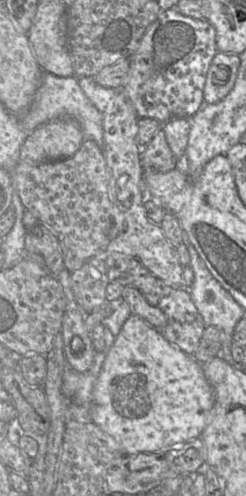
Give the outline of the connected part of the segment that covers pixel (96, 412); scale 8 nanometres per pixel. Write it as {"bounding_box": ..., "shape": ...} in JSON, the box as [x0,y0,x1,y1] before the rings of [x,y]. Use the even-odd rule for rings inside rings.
{"bounding_box":[90,314,214,454],"shape":[[[131,314],[123,324],[118,335],[115,337],[112,347],[106,353],[102,369],[92,391],[90,415],[92,421],[96,425],[98,425],[104,432],[111,435],[120,444],[124,453],[138,454],[142,452],[157,452],[160,450],[171,449],[199,438],[211,420],[211,411],[213,410],[214,404],[214,391],[204,374],[203,365],[169,342],[160,330],[151,326],[143,318]]]}

